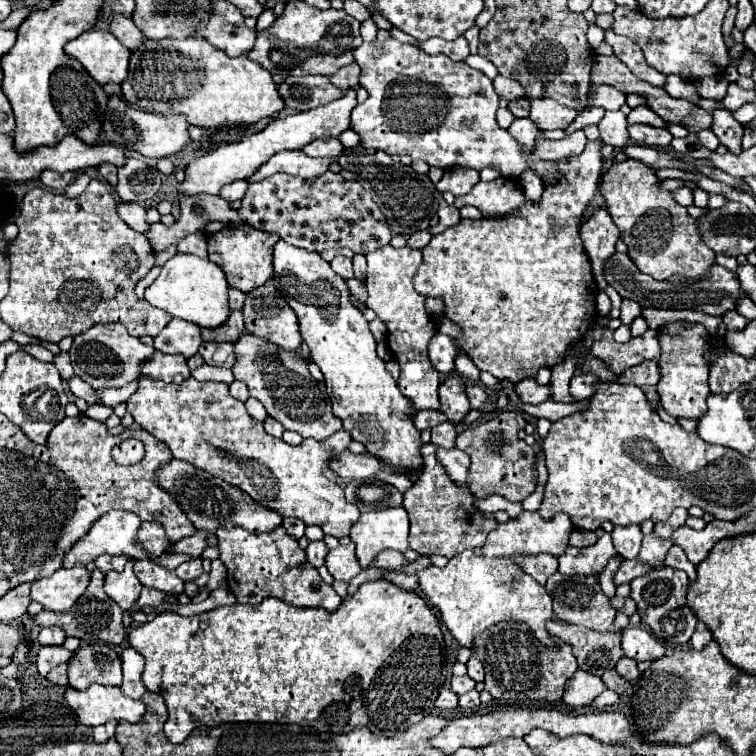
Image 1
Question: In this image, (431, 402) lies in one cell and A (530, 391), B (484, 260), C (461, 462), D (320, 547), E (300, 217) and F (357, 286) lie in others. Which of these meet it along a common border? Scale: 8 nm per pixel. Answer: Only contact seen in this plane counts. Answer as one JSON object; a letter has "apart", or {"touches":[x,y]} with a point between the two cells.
{"A":"apart","B":{"touches":[415,274]},"C":"apart","D":"apart","E":{"touches":[377,248]},"F":{"touches":[367,291]}}

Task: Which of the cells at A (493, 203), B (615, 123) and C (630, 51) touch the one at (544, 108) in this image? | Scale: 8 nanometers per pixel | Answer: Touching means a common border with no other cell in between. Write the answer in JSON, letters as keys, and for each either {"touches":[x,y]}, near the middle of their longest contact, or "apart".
{"A":"apart","B":"apart","C":"apart"}

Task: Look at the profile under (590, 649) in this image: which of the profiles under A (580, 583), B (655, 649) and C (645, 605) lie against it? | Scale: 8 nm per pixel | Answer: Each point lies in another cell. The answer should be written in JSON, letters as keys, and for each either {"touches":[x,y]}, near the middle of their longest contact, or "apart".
{"A":{"touches":[582,626]},"B":{"touches":[620,644]},"C":"apart"}

